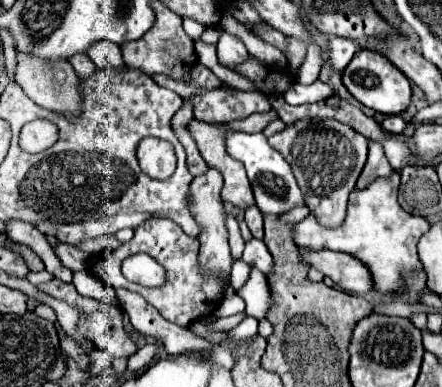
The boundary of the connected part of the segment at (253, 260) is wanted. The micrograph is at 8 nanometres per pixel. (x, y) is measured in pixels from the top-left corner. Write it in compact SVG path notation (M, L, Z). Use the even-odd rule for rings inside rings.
M252 239L250 243L246 243L246 249L244 249L244 257L242 257L250 267L256 267L258 271L262 271L264 275L270 275L272 273L272 267L274 267L274 259L268 251L268 247L258 241L258 239Z

